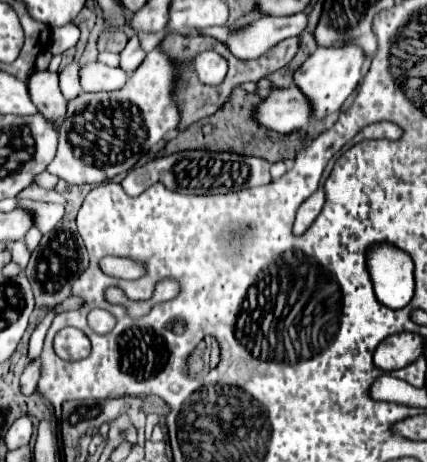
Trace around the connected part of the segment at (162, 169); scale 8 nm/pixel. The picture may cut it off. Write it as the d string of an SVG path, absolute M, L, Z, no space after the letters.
M181 151L151 159L143 167L129 171L129 175L121 181L121 187L129 197L137 197L157 181L161 181L167 189L177 193L217 195L267 185L271 183L271 175L269 175L269 163L259 157L243 157L235 153L213 153L213 151Z

